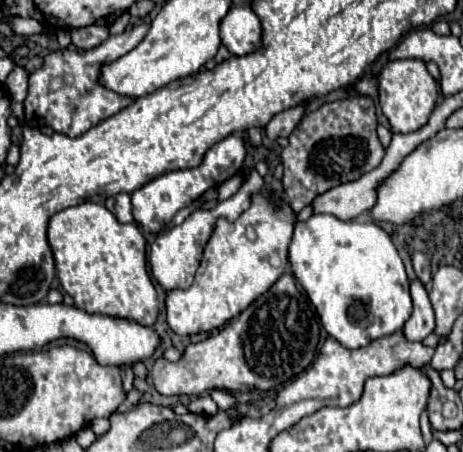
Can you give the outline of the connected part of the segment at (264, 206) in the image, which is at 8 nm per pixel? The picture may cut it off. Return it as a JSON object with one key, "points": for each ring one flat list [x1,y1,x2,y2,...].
{"points":[[260,191,252,197,250,209,234,223,218,219,214,233,204,247,204,257,192,287,166,293,166,321,174,333,194,335,222,327,226,321,238,317,256,297,266,293,284,273,294,229,294,211,288,203,286,211,278,211,280,203,282,201,270,201,268,191]]}

